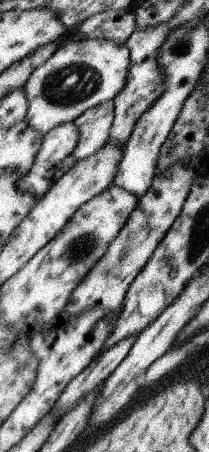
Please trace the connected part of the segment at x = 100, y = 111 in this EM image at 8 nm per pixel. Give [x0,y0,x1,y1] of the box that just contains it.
[73,100,113,161]

